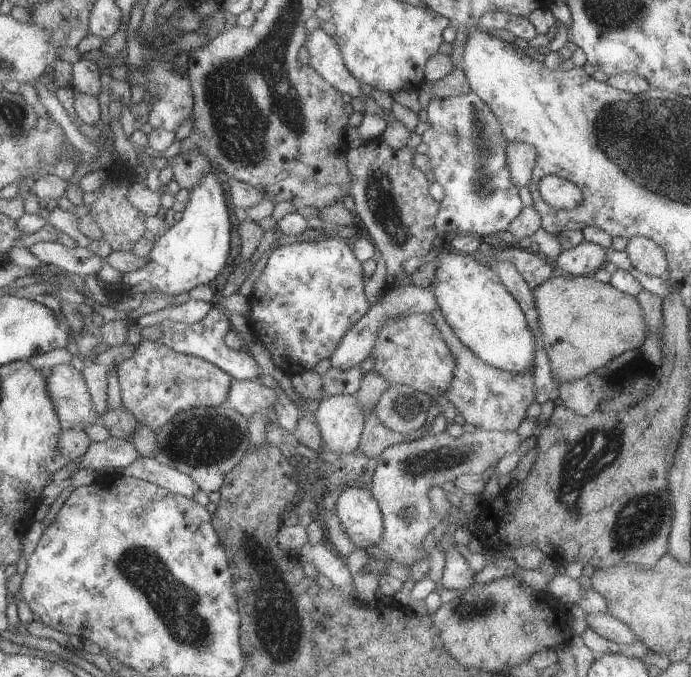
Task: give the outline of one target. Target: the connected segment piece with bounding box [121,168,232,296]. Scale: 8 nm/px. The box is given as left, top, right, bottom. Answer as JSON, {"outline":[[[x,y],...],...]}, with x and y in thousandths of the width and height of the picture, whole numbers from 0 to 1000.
{"outline":[[[308,248],[276,281],[265,321],[224,355],[214,384],[195,400],[178,405],[177,419],[190,433],[211,434],[226,428],[240,437],[275,431],[289,421],[301,421],[321,402],[333,372],[333,313],[321,281],[321,264]]]}

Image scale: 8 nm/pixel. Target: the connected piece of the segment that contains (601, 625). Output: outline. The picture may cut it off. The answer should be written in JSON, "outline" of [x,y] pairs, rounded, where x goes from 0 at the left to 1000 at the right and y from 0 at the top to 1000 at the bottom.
{"outline":[[[849,905],[849,925],[871,942],[894,951],[915,951],[922,942],[909,923],[880,905]]]}

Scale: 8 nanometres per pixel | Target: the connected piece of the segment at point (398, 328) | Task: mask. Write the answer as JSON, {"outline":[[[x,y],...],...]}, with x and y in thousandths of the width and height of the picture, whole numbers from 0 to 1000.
{"outline":[[[622,462],[582,465],[562,474],[548,489],[535,526],[543,529],[543,548],[566,569],[586,567],[630,585],[635,594],[656,560],[658,532],[643,505]]]}

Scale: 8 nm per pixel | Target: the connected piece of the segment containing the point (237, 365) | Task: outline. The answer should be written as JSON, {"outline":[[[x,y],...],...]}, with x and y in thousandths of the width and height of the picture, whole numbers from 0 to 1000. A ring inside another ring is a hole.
{"outline":[[[308,451],[304,461],[289,476],[276,480],[252,474],[234,474],[230,477],[236,490],[236,498],[232,504],[255,520],[284,524],[304,533],[315,544],[326,547],[342,563],[373,564],[373,557],[379,554],[379,545],[357,516],[339,517],[326,507],[327,492],[337,482],[330,470],[330,461],[321,458],[318,452],[315,455],[311,453],[313,451]]]}

